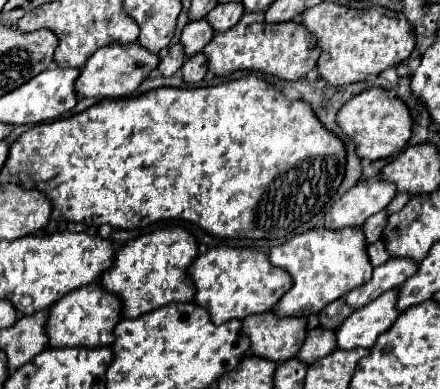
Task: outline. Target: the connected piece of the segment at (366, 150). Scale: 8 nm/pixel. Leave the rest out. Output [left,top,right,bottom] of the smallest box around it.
[338,86,412,160]

